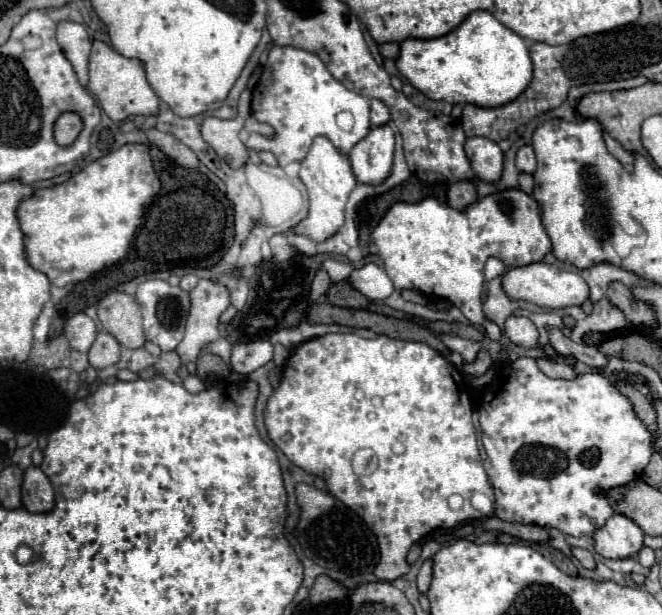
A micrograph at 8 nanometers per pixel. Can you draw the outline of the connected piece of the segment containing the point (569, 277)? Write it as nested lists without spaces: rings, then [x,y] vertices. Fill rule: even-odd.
[[[535,262],[529,266],[509,268],[503,276],[503,290],[517,300],[527,300],[543,308],[565,308],[565,306],[581,306],[589,298],[589,286],[577,272],[559,270],[557,266]]]

